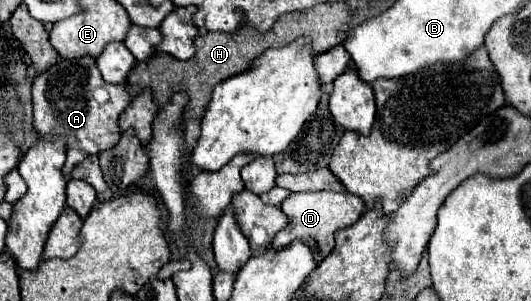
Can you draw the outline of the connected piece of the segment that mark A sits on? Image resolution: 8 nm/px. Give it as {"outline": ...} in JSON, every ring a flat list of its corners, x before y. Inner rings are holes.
{"outline":[[81,57,79,61,59,61,45,73,37,75,33,81,33,127,47,141,65,141,67,161,63,165,63,175,69,177,75,165,85,161,89,155,111,149,119,141,121,133,117,119,129,101,131,97,125,87,103,81,93,57],[97,87,105,87,109,91,107,103,97,103,93,99,93,89]]}

